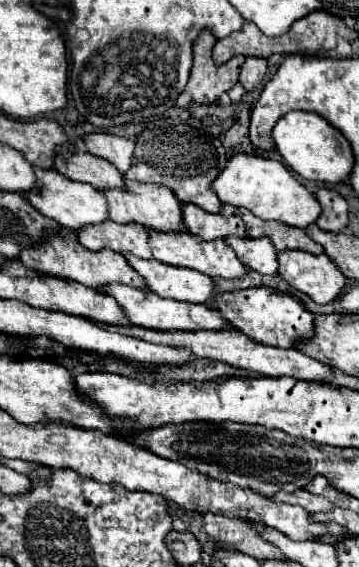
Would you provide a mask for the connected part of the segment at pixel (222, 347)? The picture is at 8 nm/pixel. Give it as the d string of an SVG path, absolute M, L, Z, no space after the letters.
M94 322L96 326L100 328L106 328L106 330L118 330L120 334L126 334L126 336L134 336L134 338L140 338L140 340L146 340L146 342L152 342L152 344L166 344L166 346L176 346L176 348L188 348L192 350L192 354L196 358L208 358L208 360L218 360L218 362L224 362L224 364L230 364L234 368L242 368L242 370L250 370L250 372L258 372L262 376L270 376L270 378L278 378L278 376L292 376L296 380L324 380L328 376L332 376L332 368L314 360L314 358L308 358L306 354L294 350L294 348L272 348L272 346L264 346L264 344L258 344L258 342L250 342L250 338L246 338L242 332L236 332L236 330L198 330L198 332L182 332L182 330L168 330L168 332L162 332L162 330L142 330L142 326L110 326L110 324L98 324Z

